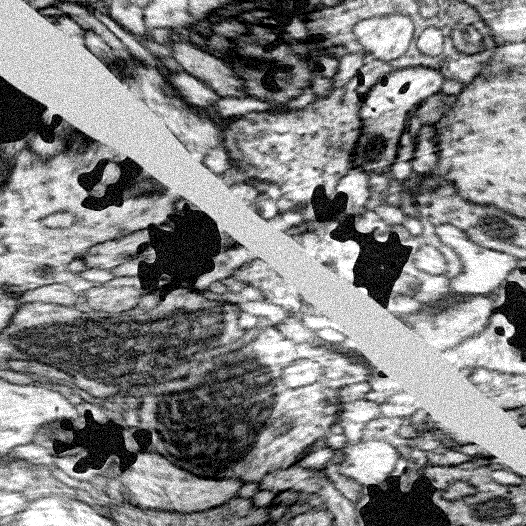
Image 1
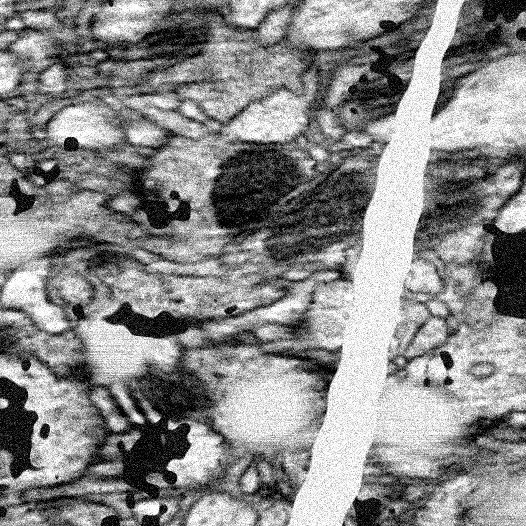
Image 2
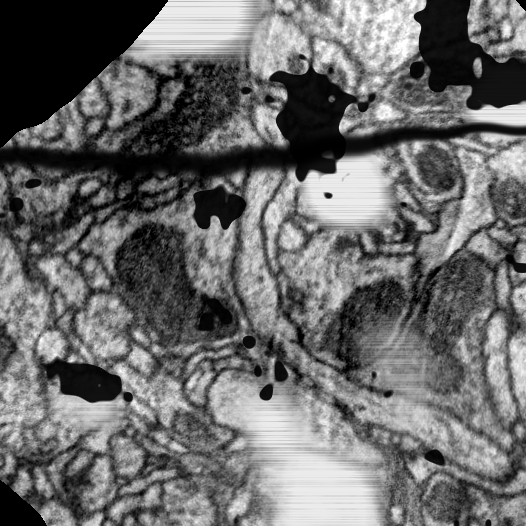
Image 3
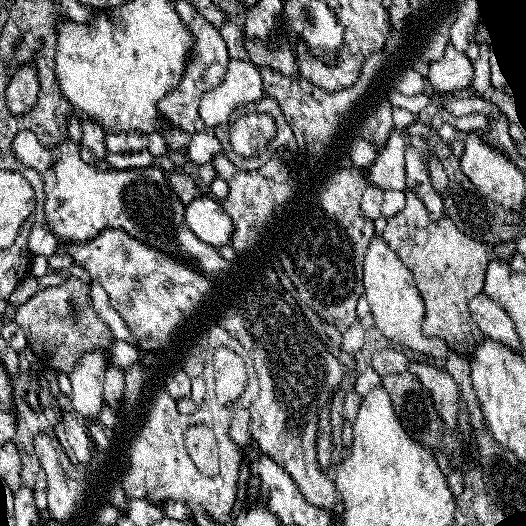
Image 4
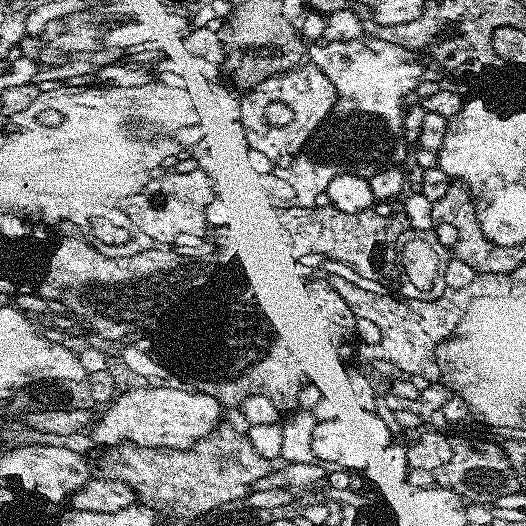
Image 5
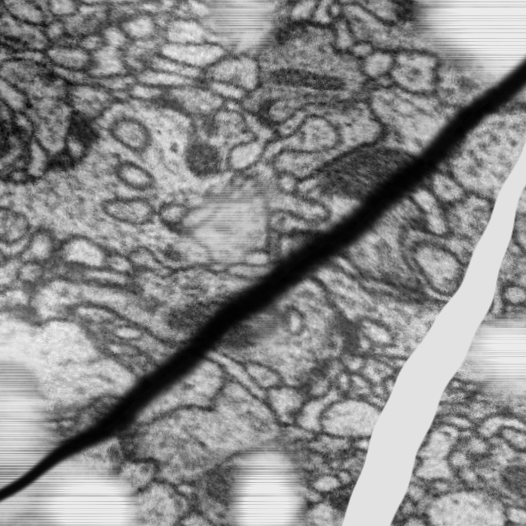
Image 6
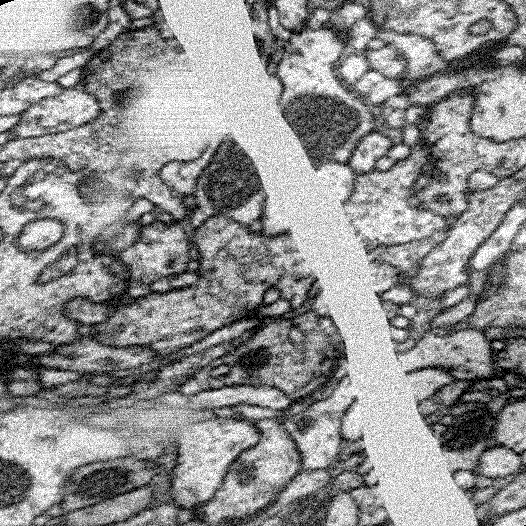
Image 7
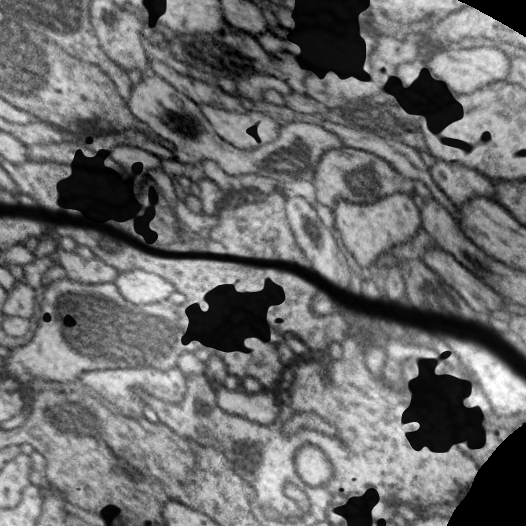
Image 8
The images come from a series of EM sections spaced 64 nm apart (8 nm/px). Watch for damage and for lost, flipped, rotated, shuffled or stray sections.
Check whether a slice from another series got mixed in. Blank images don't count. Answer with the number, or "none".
3

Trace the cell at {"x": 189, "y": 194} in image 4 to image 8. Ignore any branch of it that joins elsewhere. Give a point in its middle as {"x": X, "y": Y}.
{"x": 97, "y": 270}

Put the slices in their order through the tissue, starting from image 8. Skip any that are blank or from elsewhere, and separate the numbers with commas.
8, 7, 6, 5, 4, 2, 1

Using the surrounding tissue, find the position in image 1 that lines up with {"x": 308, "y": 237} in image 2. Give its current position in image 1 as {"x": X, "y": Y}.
{"x": 185, "y": 322}

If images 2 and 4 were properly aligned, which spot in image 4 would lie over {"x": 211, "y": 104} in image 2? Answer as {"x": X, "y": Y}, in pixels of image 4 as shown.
{"x": 401, "y": 223}

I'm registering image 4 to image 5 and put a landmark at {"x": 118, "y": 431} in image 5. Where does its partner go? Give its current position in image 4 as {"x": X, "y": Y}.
{"x": 428, "y": 334}

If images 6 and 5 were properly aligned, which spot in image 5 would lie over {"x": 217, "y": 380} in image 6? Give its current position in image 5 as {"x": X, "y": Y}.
{"x": 203, "y": 422}

